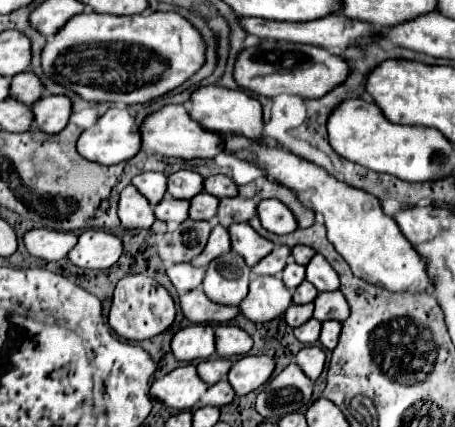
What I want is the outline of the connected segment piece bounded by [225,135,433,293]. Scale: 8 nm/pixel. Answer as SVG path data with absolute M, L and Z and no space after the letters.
M227 135L225 141L227 151L231 149L253 149L259 155L259 163L265 163L263 175L281 185L287 185L295 191L309 193L311 205L315 213L323 213L325 227L329 231L329 241L349 263L355 277L363 277L363 281L391 289L391 291L407 291L415 287L417 291L433 293L433 281L427 273L425 259L411 247L407 237L397 229L397 223L383 213L377 197L369 193L349 187L347 183L331 177L323 167L307 161L299 155L283 151L281 147L271 147L267 143L255 143L241 135Z

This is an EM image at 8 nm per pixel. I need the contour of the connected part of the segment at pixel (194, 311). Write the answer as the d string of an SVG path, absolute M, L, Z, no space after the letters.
M193 289L181 295L181 309L185 317L193 323L227 323L237 317L239 307L213 303L201 289Z

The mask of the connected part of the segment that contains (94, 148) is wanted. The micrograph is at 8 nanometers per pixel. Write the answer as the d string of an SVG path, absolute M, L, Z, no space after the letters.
M111 107L105 115L99 117L99 121L93 127L89 127L87 131L81 133L81 137L77 141L77 151L85 159L101 163L101 165L115 165L115 163L121 163L121 161L129 161L141 151L139 125L141 123L137 123L135 115L131 115L127 109Z

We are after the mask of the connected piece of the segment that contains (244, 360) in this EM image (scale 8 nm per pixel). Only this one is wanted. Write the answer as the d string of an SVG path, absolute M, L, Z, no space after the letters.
M245 355L239 361L235 361L235 365L231 367L229 383L237 395L247 395L257 387L261 387L263 383L267 383L273 369L275 369L275 361L271 357Z

